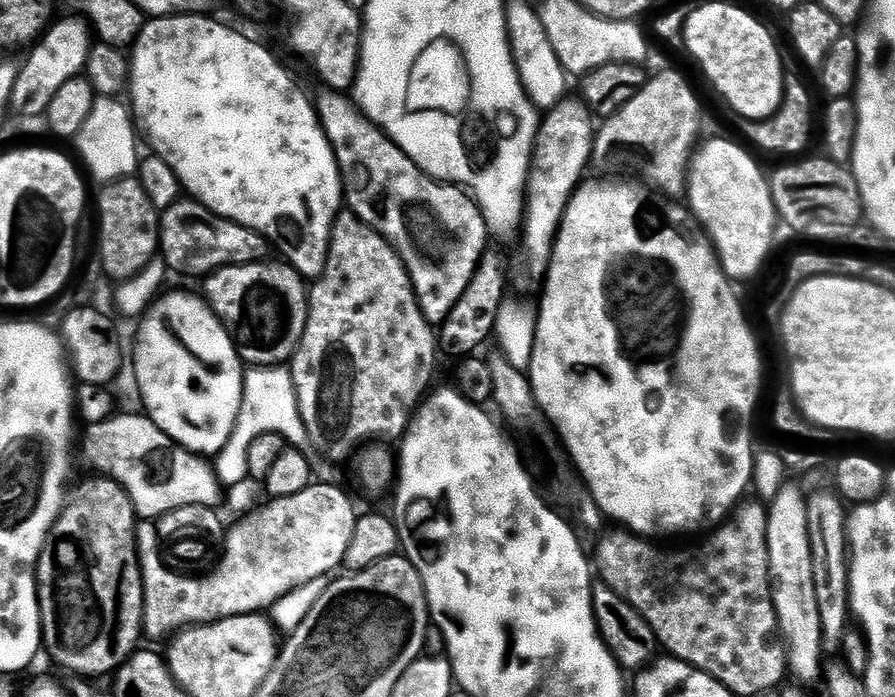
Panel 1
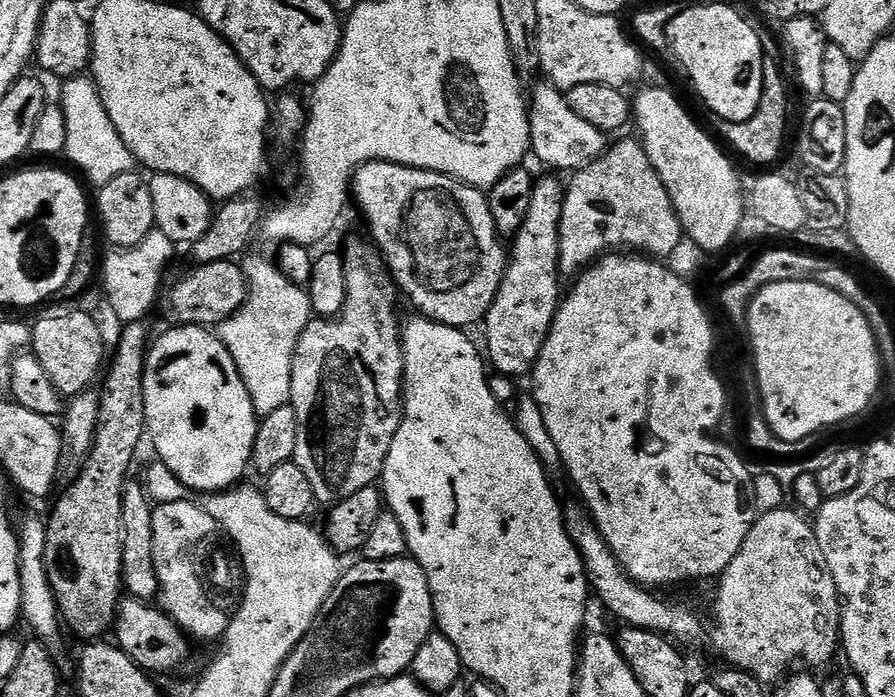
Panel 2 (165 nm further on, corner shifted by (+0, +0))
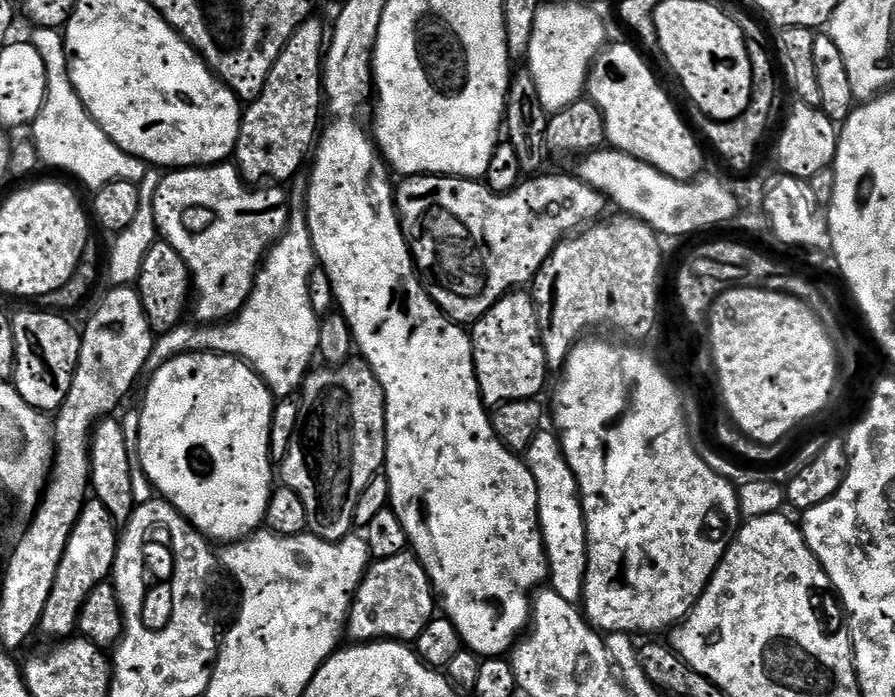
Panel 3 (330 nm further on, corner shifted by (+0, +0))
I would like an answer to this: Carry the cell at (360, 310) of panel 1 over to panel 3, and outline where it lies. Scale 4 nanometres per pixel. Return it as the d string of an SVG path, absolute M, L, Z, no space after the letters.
M353 358L339 366L320 366L309 371L300 385L298 403L300 421L286 458L278 465L283 487L294 490L306 505L308 532L326 542L344 540L353 535L356 507L370 482L381 475L384 467L386 422L384 421L384 392L374 378L370 366L362 358Z

